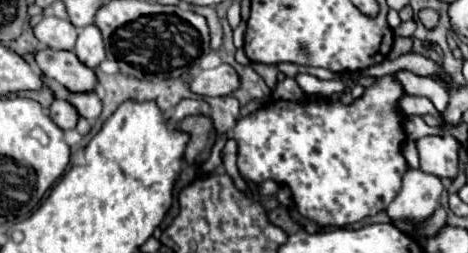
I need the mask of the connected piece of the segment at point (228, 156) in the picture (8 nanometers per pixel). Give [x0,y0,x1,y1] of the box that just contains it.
[223,138,249,192]

